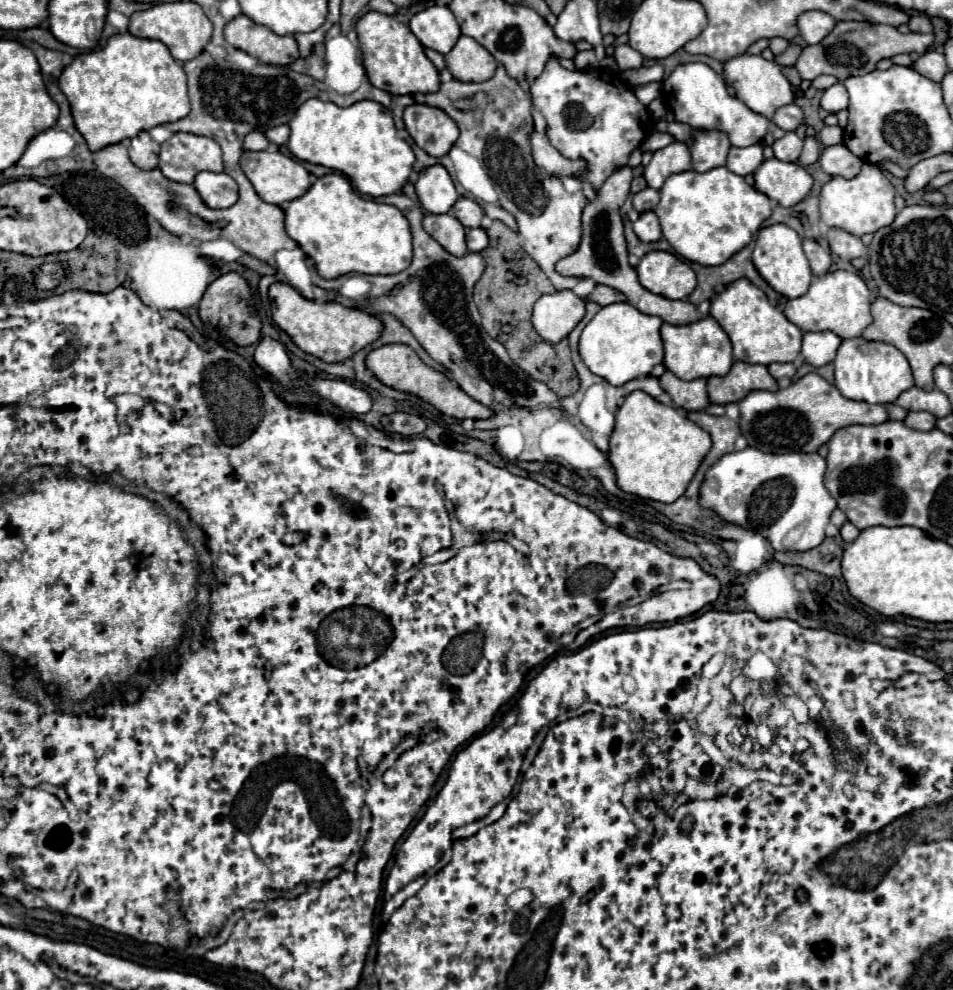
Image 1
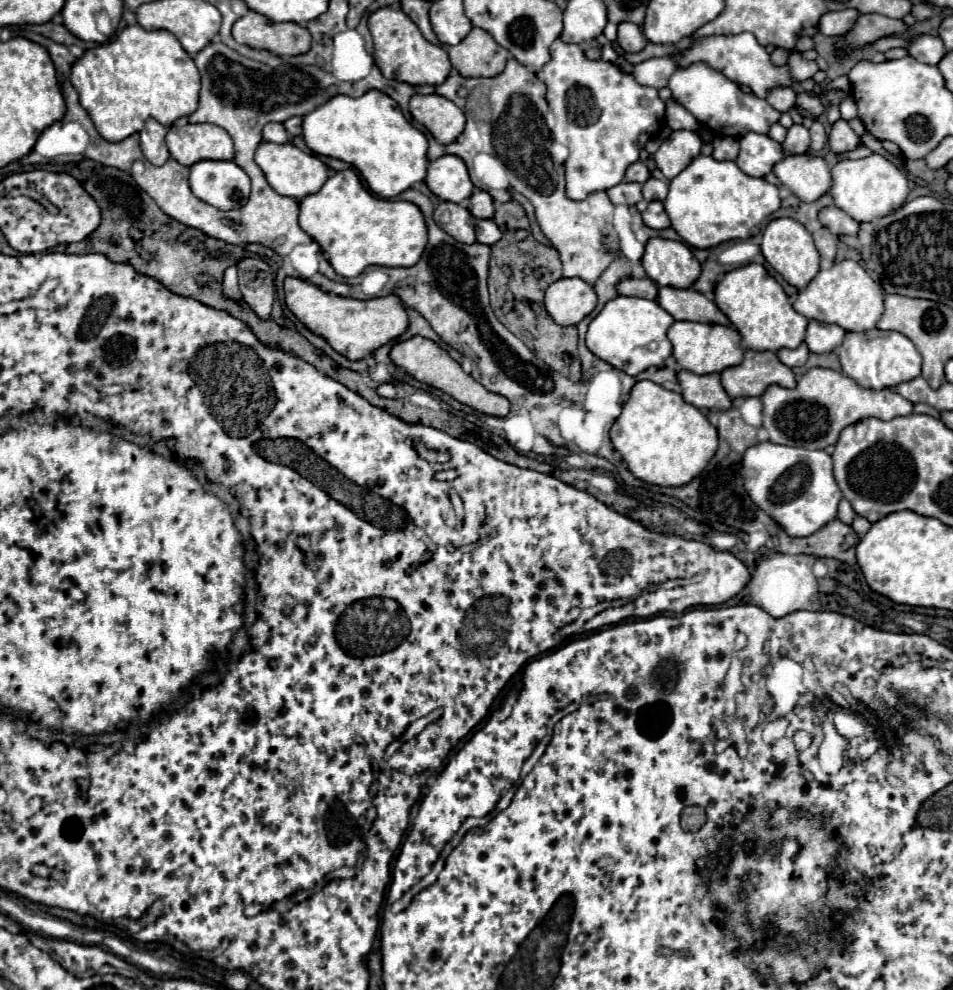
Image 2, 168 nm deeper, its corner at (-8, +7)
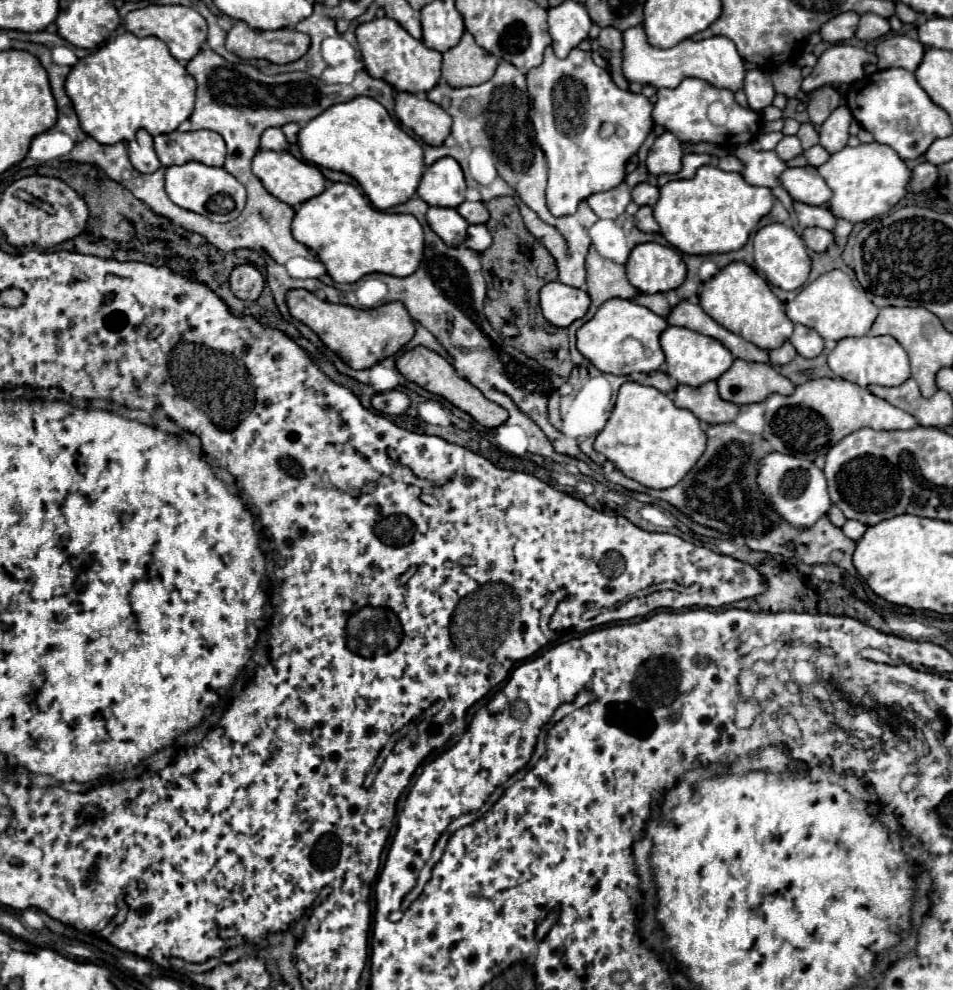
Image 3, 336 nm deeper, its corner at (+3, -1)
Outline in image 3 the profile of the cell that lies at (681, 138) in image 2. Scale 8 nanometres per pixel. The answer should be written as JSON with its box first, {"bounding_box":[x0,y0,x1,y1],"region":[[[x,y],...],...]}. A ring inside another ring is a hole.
{"bounding_box":[647,131,683,175],"region":[[[665,131],[655,139],[653,147],[649,149],[647,169],[653,175],[677,173],[681,169],[681,157],[683,157],[681,141],[673,133]]]}

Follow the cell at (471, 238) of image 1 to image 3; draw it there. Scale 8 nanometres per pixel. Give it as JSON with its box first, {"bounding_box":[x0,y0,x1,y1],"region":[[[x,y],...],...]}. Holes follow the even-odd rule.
{"bounding_box":[465,225,491,251],"region":[[[469,225],[469,231],[467,231],[467,241],[465,245],[473,251],[485,251],[489,245],[491,245],[491,233],[487,231],[485,225]]]}

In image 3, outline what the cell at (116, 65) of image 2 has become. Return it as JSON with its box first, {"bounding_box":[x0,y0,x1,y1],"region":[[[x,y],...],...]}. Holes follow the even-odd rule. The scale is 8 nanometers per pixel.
{"bounding_box":[65,35,197,145],"region":[[[117,35],[97,51],[79,59],[65,81],[81,129],[103,145],[133,141],[137,129],[161,135],[175,131],[193,113],[197,81],[157,37]]]}

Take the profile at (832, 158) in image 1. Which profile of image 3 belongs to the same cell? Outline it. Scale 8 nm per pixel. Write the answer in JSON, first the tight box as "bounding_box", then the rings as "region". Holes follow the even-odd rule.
{"bounding_box":[819,107,851,153],"region":[[[847,107],[835,109],[827,121],[821,125],[819,129],[819,137],[821,137],[821,145],[829,151],[829,153],[837,153],[847,145],[849,139],[849,123],[851,123],[851,111]]]}

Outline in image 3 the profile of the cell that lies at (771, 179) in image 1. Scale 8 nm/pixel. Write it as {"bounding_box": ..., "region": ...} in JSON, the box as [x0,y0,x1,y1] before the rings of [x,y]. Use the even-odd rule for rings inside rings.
{"bounding_box":[781,165,833,205],"region":[[[811,165],[799,169],[787,169],[781,175],[781,185],[789,191],[789,195],[795,201],[807,205],[827,205],[833,195],[833,191],[827,187],[823,177]]]}

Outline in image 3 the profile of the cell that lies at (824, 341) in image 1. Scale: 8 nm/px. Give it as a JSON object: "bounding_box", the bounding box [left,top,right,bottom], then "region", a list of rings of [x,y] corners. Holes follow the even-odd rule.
{"bounding_box":[789,325,823,357],"region":[[[795,325],[795,331],[789,341],[797,349],[797,353],[803,357],[817,357],[823,351],[821,335],[805,325]]]}

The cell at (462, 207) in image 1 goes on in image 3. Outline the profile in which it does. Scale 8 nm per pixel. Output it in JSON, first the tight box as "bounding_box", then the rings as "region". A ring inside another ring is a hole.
{"bounding_box":[457,201,489,225],"region":[[[463,201],[457,211],[467,219],[467,223],[471,225],[479,225],[479,223],[487,223],[489,221],[489,211],[485,207],[483,201],[477,201],[477,203],[471,203],[471,201]]]}

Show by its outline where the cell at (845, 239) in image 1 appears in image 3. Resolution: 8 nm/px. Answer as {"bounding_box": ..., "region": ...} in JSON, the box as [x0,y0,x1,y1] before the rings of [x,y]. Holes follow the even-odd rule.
{"bounding_box":[793,201,835,231],"region":[[[793,201],[793,209],[801,227],[823,227],[829,231],[835,229],[835,217],[829,207],[813,207]]]}

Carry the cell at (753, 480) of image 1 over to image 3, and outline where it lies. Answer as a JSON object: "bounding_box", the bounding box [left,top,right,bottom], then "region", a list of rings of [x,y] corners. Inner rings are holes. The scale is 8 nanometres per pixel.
{"bounding_box":[757,453,831,527],"region":[[[771,453],[769,457],[765,457],[761,461],[761,473],[757,477],[757,483],[761,485],[761,491],[765,493],[765,497],[773,503],[777,513],[781,513],[791,525],[797,525],[797,527],[813,525],[823,515],[827,515],[831,507],[823,471],[815,467],[815,463],[799,459],[795,455]]]}

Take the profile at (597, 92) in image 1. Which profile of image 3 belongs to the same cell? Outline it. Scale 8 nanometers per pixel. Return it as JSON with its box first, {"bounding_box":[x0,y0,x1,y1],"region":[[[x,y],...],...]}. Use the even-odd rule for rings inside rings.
{"bounding_box":[527,47,653,217],"region":[[[547,47],[543,63],[527,73],[527,89],[533,95],[533,101],[549,101],[549,89],[553,89],[553,81],[557,81],[561,73],[569,73],[569,77],[581,77],[581,81],[585,81],[585,89],[589,89],[589,105],[553,107],[553,115],[533,107],[535,141],[543,149],[549,165],[547,207],[555,217],[575,213],[579,201],[593,193],[617,187],[625,177],[625,163],[639,151],[653,127],[653,105],[649,99],[645,95],[619,89],[611,75],[593,63],[591,51],[573,49],[565,59],[559,59],[553,49]]]}

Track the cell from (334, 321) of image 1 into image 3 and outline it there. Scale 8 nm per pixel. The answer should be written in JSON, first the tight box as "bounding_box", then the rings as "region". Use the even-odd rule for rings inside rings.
{"bounding_box":[287,289,415,369],"region":[[[291,289],[287,293],[287,305],[291,315],[309,325],[321,341],[353,369],[369,369],[383,359],[395,355],[403,345],[407,345],[415,335],[415,323],[403,303],[393,301],[375,309],[355,309],[349,305],[333,305],[319,299],[307,289]]]}

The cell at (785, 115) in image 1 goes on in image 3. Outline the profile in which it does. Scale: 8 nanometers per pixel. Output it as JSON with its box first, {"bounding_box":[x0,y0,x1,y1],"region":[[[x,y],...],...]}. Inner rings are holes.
{"bounding_box":[743,69,775,111],"region":[[[749,69],[743,79],[743,91],[747,95],[749,107],[753,111],[761,111],[763,107],[773,103],[775,89],[771,83],[771,75],[763,69]]]}

